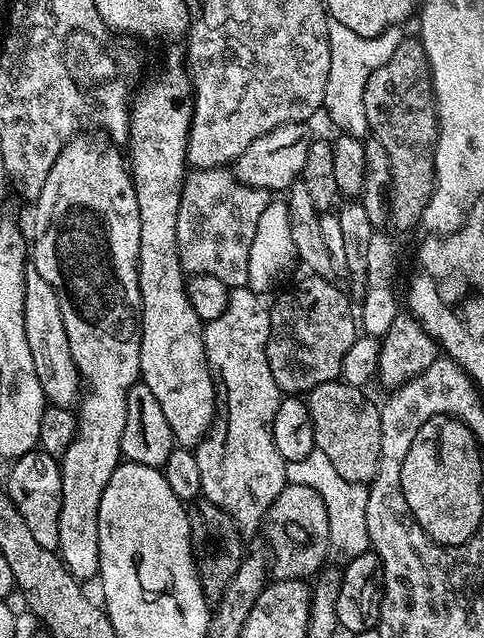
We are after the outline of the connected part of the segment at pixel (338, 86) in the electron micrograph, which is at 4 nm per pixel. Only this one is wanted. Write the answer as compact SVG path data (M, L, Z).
M330 19L328 22L328 49L330 50L330 60L328 61L328 85L324 93L324 111L328 115L342 103L364 103L364 85L380 65L396 53L396 49L402 44L403 32L400 33L398 27L390 27L384 33L376 37L360 37L360 33L352 33L352 29L340 25L340 21Z

